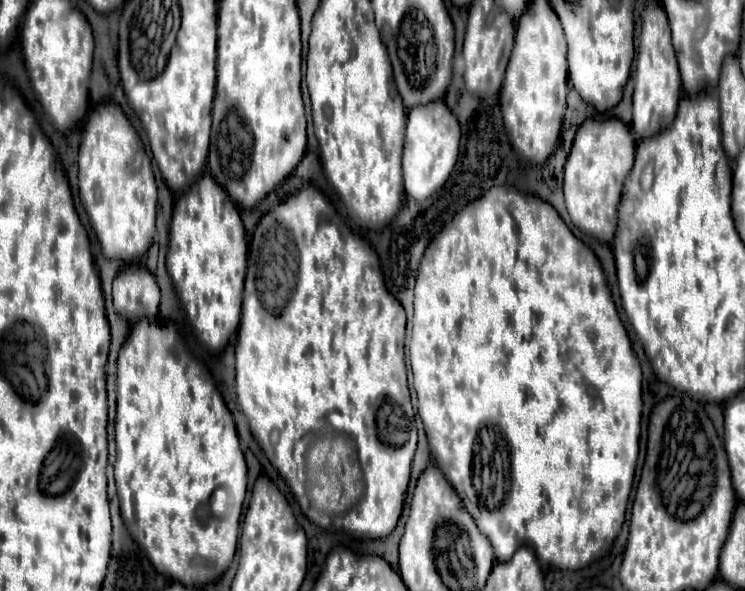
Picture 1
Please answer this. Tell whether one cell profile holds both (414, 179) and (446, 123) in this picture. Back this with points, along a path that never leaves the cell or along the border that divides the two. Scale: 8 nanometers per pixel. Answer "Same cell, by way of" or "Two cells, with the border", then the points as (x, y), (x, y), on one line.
Same cell, by way of (421, 147)

